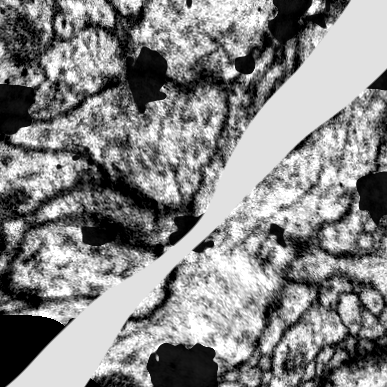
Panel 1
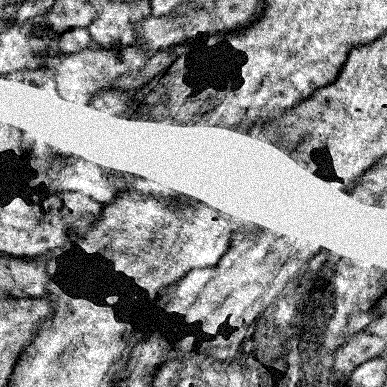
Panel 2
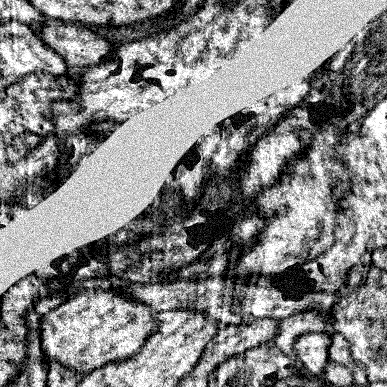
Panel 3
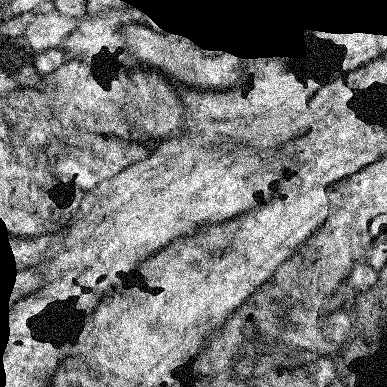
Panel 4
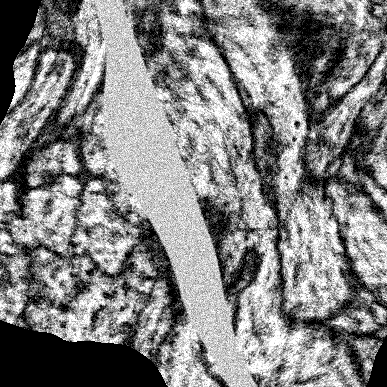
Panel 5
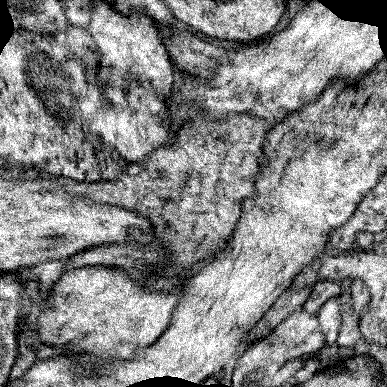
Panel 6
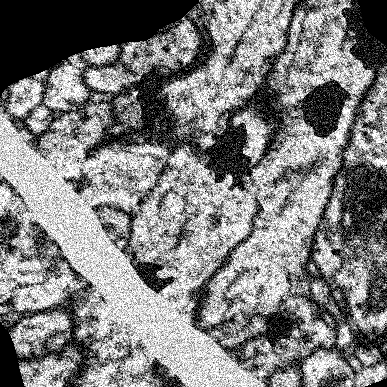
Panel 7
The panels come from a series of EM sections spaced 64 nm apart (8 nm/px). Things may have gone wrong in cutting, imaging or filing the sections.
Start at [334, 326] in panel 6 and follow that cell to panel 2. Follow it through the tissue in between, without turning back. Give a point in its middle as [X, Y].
[372, 375]

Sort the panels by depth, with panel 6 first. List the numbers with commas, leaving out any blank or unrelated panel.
6, 1, 3, 5, 4, 7, 2

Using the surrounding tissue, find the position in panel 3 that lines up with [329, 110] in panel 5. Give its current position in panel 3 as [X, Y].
[250, 285]

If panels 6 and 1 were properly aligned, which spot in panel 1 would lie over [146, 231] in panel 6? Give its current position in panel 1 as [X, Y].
[101, 182]

